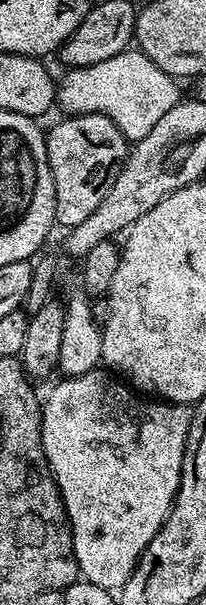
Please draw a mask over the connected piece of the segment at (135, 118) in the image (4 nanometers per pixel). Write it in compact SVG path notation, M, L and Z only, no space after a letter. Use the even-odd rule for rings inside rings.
M128 48L114 58L93 66L68 69L57 84L56 103L68 115L101 113L111 118L130 143L149 134L168 110L180 103L178 81L152 62L138 48Z

